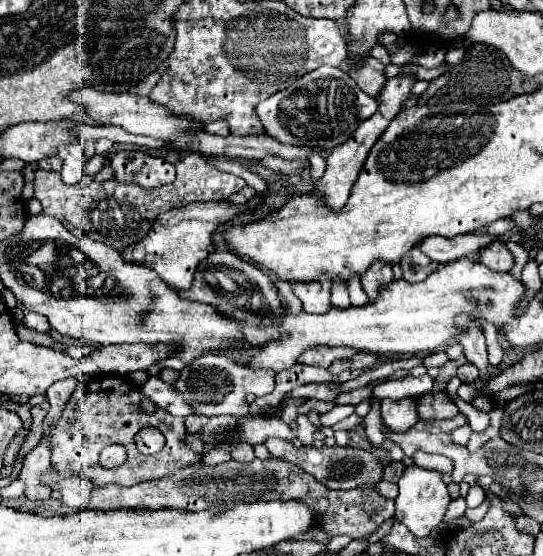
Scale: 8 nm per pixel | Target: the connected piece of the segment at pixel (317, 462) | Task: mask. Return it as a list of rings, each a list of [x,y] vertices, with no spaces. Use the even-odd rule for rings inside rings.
[[[268,438],[266,448],[274,458],[286,458],[288,462],[296,464],[304,472],[312,474],[318,482],[322,482],[322,484],[326,484],[328,488],[334,488],[334,490],[358,488],[362,484],[364,486],[376,486],[382,480],[384,466],[386,466],[378,456],[372,454],[372,450],[364,450],[364,448],[342,448],[342,446],[334,446],[334,448],[302,446],[302,448],[294,448],[292,442],[280,440],[280,438]]]

